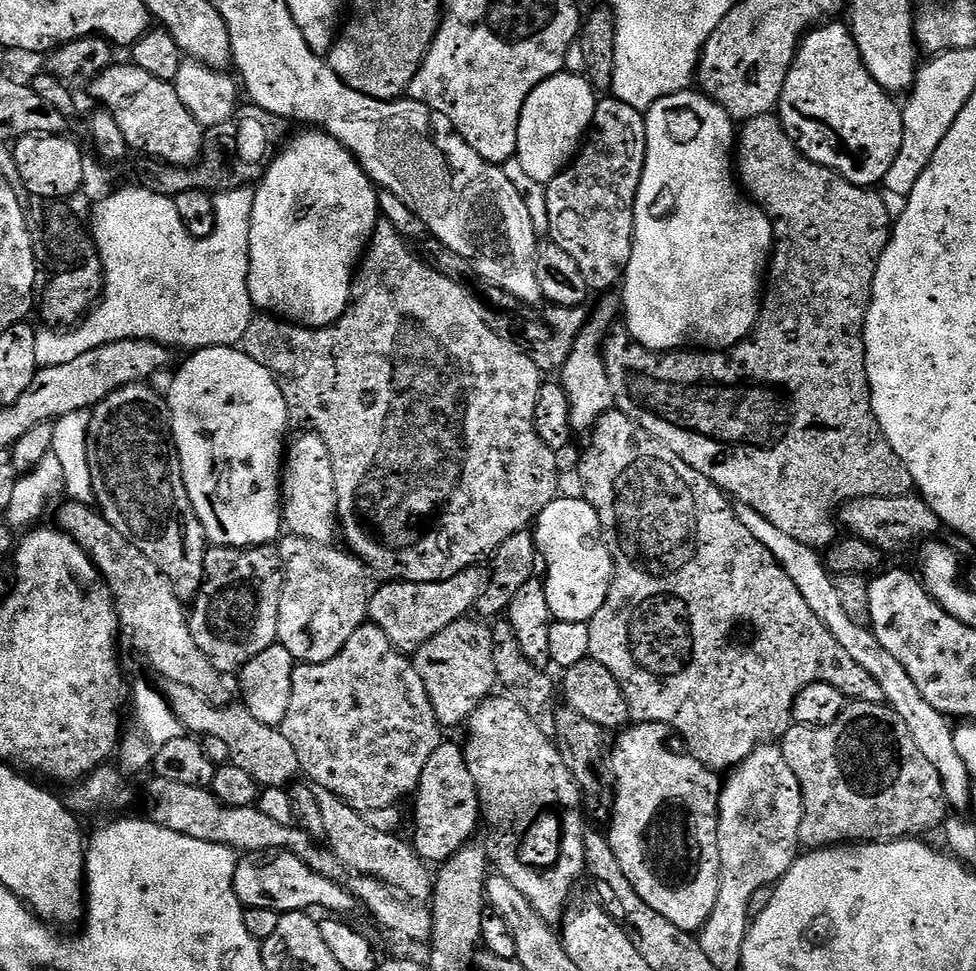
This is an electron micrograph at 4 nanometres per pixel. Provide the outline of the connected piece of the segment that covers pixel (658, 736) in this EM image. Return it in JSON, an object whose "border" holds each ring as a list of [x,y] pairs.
{"border":[[[633,723],[619,733],[610,748],[610,767],[616,789],[616,801],[610,827],[606,835],[612,841],[614,858],[622,866],[622,874],[630,878],[630,886],[638,890],[638,898],[658,910],[662,918],[674,922],[678,930],[699,933],[718,902],[720,885],[720,851],[718,850],[718,822],[720,821],[721,781],[702,762],[683,751],[668,749],[670,729],[664,724]]]}

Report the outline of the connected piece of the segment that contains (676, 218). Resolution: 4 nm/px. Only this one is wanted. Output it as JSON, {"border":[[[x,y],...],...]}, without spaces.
{"border":[[[689,90],[670,94],[646,112],[646,162],[642,182],[638,186],[636,199],[636,225],[634,226],[634,246],[630,254],[628,269],[622,281],[622,312],[628,315],[626,331],[637,344],[649,348],[651,352],[675,352],[688,350],[695,346],[700,350],[723,350],[732,348],[752,335],[752,327],[760,317],[762,303],[762,281],[772,255],[772,219],[764,213],[759,204],[742,194],[741,185],[734,175],[734,149],[738,139],[738,128],[730,114],[718,106],[716,100],[699,90]]]}

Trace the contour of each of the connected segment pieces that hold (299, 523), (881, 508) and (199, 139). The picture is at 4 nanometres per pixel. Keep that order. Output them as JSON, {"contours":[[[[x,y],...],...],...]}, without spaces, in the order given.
{"contours":[[[[305,431],[289,443],[282,461],[282,524],[293,536],[332,544],[338,536],[334,466],[326,442],[315,432]]],[[[916,494],[850,500],[839,509],[838,524],[847,535],[870,542],[884,554],[898,551],[903,544],[915,545],[917,542],[927,541],[935,537],[939,533],[936,531],[941,531],[942,528],[932,507]]],[[[113,64],[103,70],[91,81],[91,94],[111,113],[115,122],[122,129],[123,137],[126,138],[129,149],[140,150],[149,157],[161,159],[164,163],[173,164],[176,167],[189,167],[200,157],[203,148],[204,130],[193,115],[186,110],[178,98],[175,85],[171,81],[160,80],[152,74],[139,70],[133,64]]]]}

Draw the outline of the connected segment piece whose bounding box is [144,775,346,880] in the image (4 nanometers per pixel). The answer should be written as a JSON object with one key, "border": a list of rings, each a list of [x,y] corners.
{"border":[[[153,775],[151,779],[152,781],[144,788],[144,800],[148,803],[147,819],[151,823],[166,830],[174,830],[174,834],[186,834],[186,838],[198,838],[198,842],[214,842],[227,848],[235,848],[240,854],[289,852],[300,858],[306,866],[310,866],[314,874],[322,874],[331,880],[340,880],[345,875],[344,865],[333,854],[331,848],[321,846],[301,828],[274,822],[267,814],[262,814],[259,806],[231,808],[218,802],[207,788],[185,786],[182,782],[169,782],[157,775]]]}

